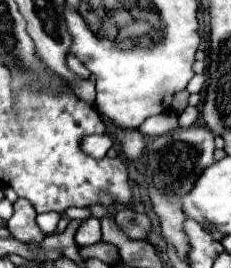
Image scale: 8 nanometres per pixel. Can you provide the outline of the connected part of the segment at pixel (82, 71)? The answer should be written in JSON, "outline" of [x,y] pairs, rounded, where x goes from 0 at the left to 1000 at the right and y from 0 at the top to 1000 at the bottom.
{"outline":[[[294,205],[294,250],[320,265],[320,272],[338,272],[355,295],[381,295],[390,287],[390,265],[355,243],[355,228],[329,213],[329,205]]]}

